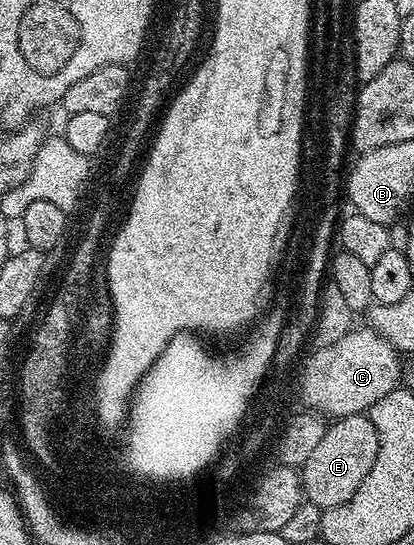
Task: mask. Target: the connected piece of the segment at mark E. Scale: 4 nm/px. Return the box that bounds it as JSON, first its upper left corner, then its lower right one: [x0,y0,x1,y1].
[300,414,378,509]

